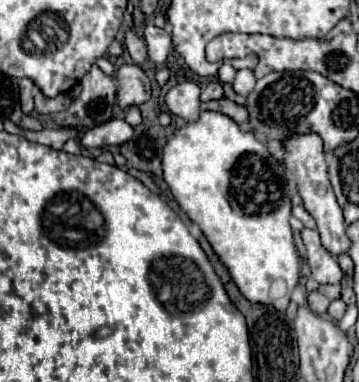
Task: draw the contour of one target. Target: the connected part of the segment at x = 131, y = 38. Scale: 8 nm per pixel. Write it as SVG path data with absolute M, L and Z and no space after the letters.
M133 29L125 31L125 47L127 47L127 51L129 51L129 55L131 55L133 61L137 61L137 63L147 61L145 43L143 43L143 39Z

